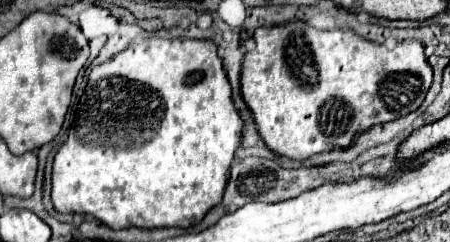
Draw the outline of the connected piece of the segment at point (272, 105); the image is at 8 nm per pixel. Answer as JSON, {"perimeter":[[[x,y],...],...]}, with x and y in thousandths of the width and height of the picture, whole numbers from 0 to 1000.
{"perimeter":[[[676,87],[636,103],[573,112],[564,136],[569,194],[547,219],[533,310],[533,376],[556,442],[573,550],[587,591],[618,640],[676,665],[693,640],[764,616],[787,591],[827,517],[876,500],[924,459],[960,343],[960,277],[933,169],[893,169],[876,202],[827,178],[787,128],[738,120],[711,128]]]}

